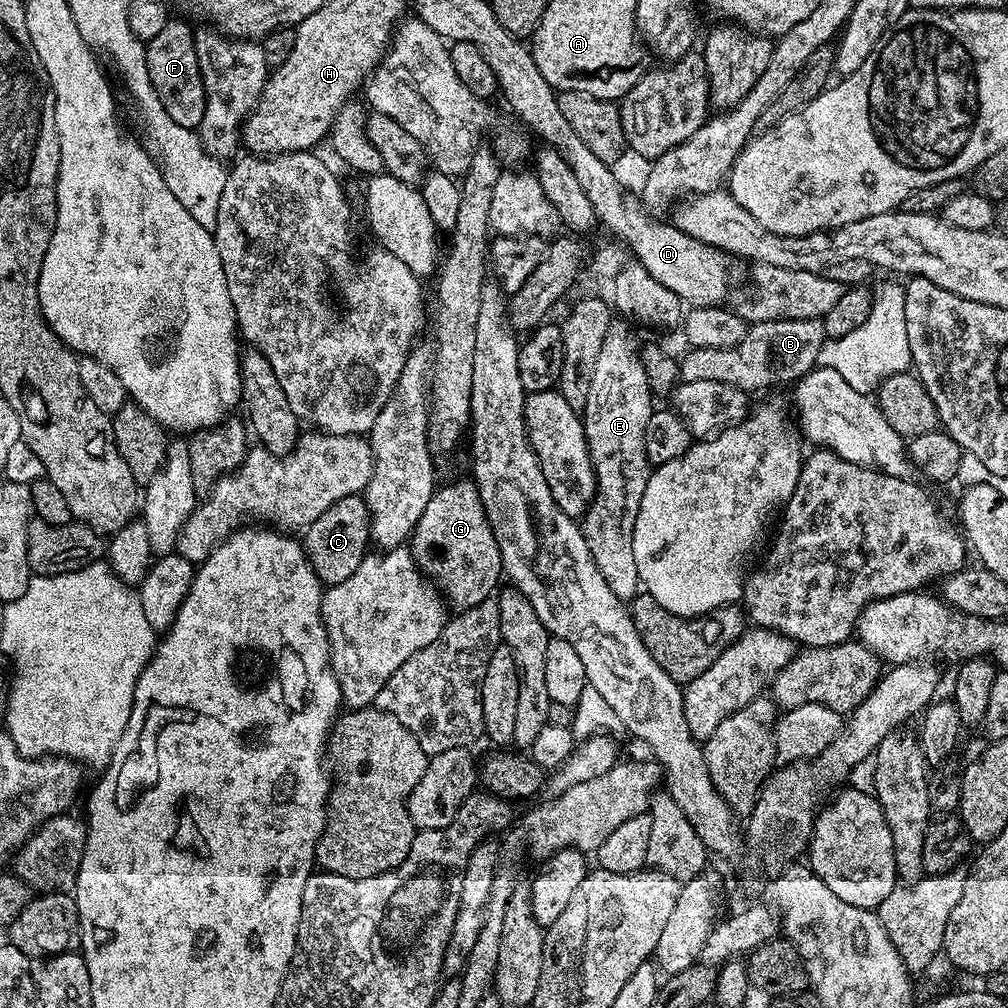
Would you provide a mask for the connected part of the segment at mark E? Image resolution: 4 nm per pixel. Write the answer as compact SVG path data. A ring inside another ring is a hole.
M616 318L613 319L612 325L606 330L606 338L602 338L602 350L598 350L598 363L594 365L594 378L590 382L590 394L586 397L586 406L582 413L586 446L590 450L590 462L594 466L594 474L596 475L596 496L592 499L592 505L588 507L587 513L582 520L586 546L590 546L590 554L598 566L602 578L606 578L606 586L610 586L610 590L614 592L616 597L625 602L631 601L632 597L637 595L638 589L641 587L638 566L634 566L634 522L638 522L638 510L642 506L642 494L646 494L646 482L653 474L653 469L646 458L644 439L646 438L646 422L650 422L650 414L654 411L654 403L652 404L654 393L648 384L648 375L644 369L642 352L639 347L636 349L636 340L632 337L632 332L627 326L629 327L623 319Z

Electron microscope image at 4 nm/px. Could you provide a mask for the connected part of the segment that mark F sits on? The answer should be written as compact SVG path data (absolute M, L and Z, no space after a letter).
M169 19L166 26L155 38L147 41L144 57L146 70L150 72L150 82L170 118L178 122L178 126L199 129L202 114L206 108L206 94L202 86L198 54L196 53L196 38L194 28L182 20Z

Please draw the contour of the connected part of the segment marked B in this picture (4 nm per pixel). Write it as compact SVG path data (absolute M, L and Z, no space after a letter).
M823 319L763 320L751 325L748 337L736 348L694 348L678 360L678 376L683 382L726 382L744 392L755 394L759 388L783 380L801 380L817 367L819 351L826 341Z

